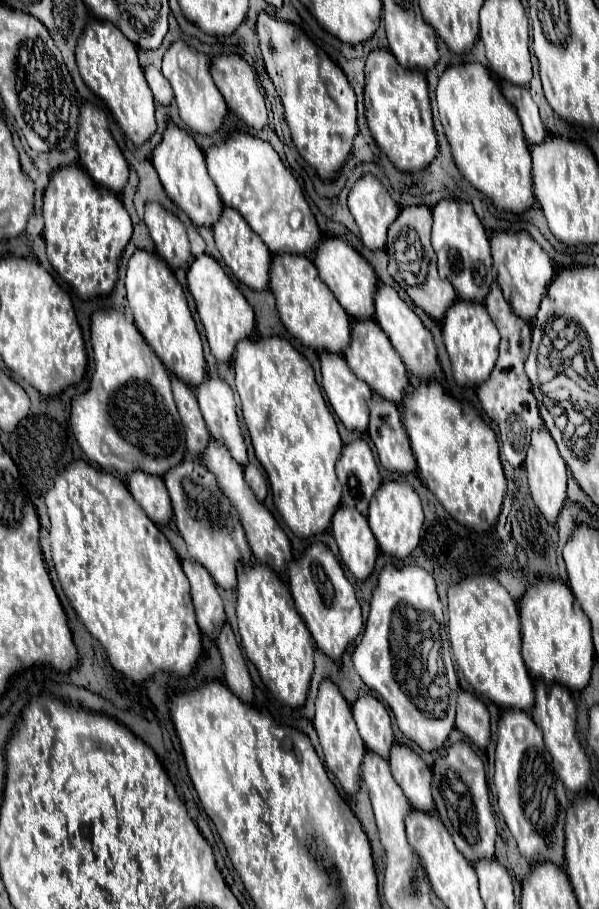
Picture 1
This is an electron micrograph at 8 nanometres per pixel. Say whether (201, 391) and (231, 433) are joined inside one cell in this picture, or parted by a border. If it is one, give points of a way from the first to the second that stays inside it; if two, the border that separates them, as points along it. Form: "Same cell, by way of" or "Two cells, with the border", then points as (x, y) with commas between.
Same cell, by way of (221, 399), (231, 419)

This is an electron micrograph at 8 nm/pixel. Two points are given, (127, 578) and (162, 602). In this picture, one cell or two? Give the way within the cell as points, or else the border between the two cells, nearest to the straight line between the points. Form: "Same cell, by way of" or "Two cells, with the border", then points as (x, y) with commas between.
Same cell, by way of (145, 587)

